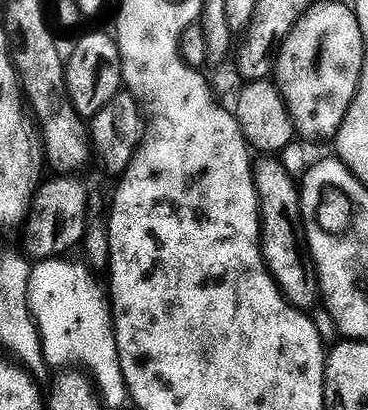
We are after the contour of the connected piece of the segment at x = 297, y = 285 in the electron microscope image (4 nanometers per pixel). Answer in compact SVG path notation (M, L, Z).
M267 155L254 162L255 186L259 196L259 215L261 218L261 244L263 258L267 260L267 269L283 292L288 305L296 309L311 311L321 301L319 291L319 272L315 269L315 260L307 247L304 236L300 186L287 174L285 166L274 156Z

